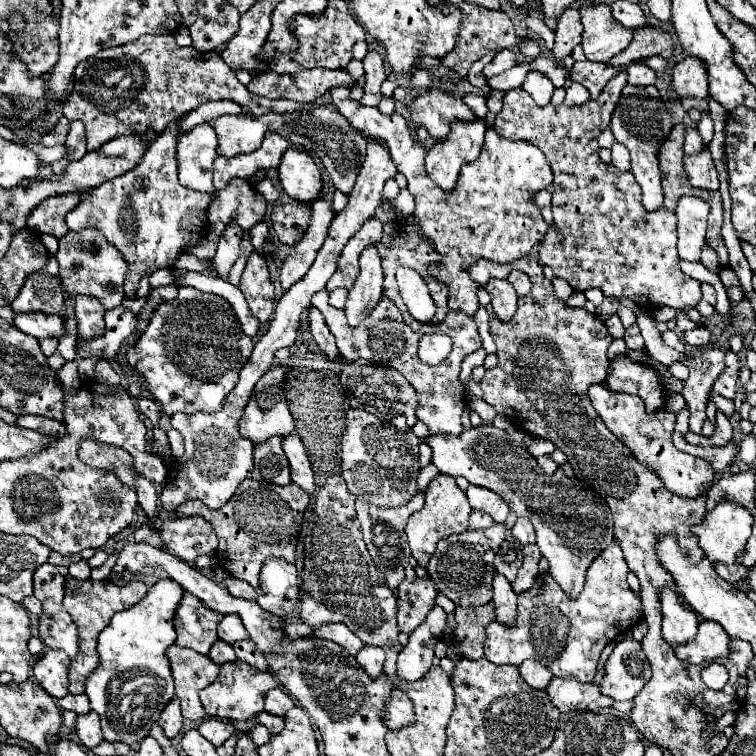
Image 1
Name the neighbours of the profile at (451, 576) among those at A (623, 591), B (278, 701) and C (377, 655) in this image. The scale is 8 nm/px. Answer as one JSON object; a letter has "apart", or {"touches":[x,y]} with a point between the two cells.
{"A":"apart","B":"apart","C":"apart"}

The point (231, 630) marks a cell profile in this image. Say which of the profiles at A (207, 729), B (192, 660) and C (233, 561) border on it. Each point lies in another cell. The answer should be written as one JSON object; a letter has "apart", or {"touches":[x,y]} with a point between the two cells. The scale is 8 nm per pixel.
{"A":"apart","B":"apart","C":"apart"}

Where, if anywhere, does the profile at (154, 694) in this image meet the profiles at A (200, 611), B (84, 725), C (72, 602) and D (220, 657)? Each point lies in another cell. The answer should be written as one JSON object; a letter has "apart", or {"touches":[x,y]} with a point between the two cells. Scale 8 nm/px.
{"A":{"touches":[174,618]},"B":{"touches":[100,722]},"C":{"touches":[102,631]},"D":"apart"}

